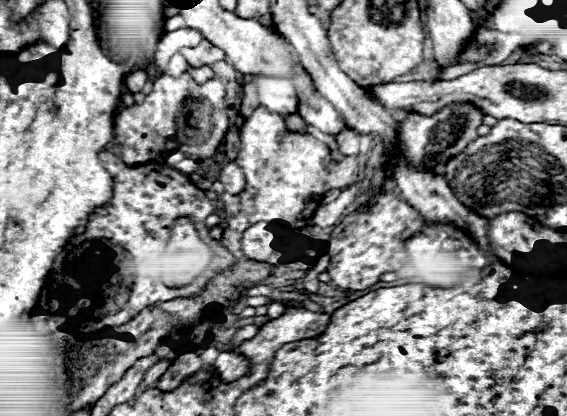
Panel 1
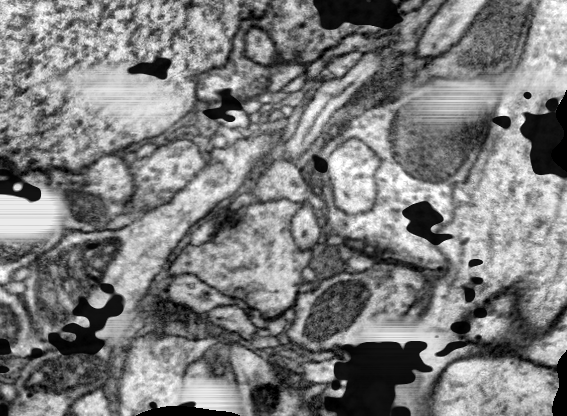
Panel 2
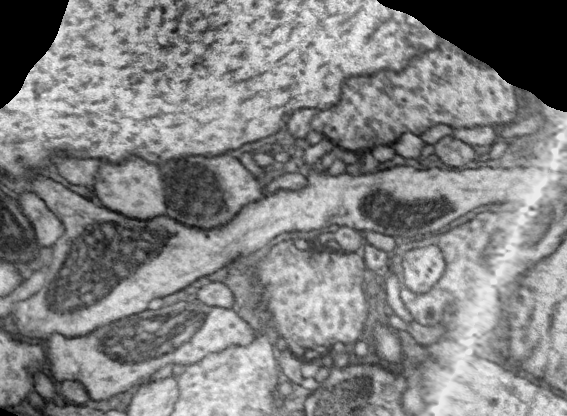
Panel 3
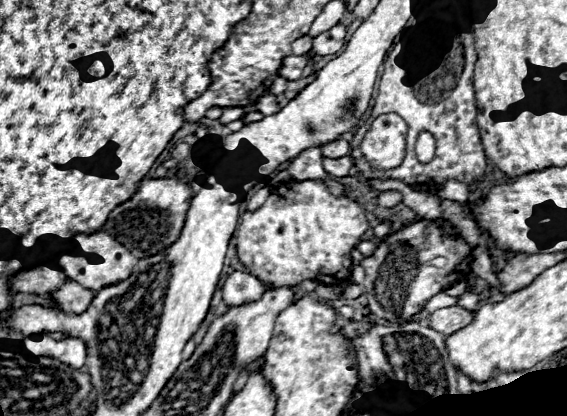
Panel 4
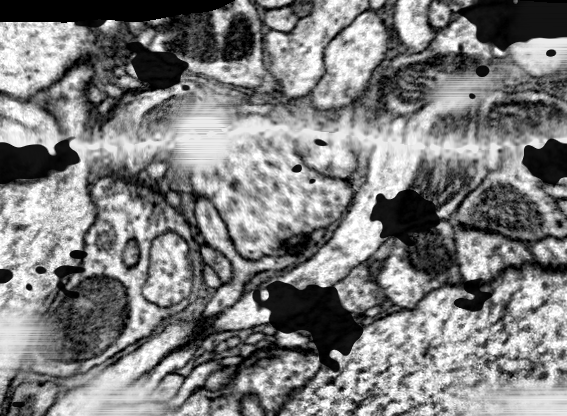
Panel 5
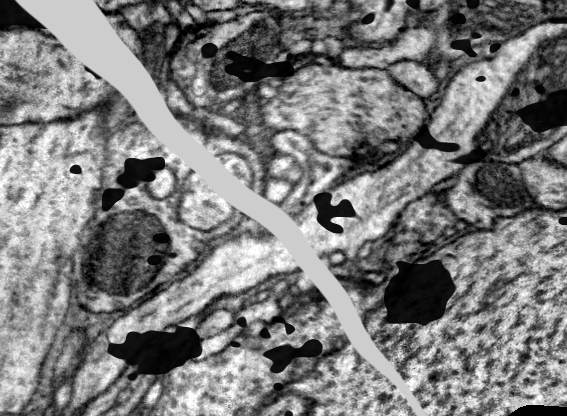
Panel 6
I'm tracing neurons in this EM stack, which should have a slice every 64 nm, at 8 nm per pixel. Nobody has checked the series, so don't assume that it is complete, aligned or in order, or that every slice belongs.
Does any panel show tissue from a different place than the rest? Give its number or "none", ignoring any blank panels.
none

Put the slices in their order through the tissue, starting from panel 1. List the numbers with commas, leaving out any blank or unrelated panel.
1, 2, 5, 6, 4, 3

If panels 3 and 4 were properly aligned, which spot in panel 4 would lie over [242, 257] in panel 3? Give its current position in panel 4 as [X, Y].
[227, 238]

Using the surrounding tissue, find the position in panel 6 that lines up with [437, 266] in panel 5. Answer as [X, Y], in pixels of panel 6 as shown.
[512, 199]

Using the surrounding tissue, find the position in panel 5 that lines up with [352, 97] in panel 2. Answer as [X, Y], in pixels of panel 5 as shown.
[159, 352]

